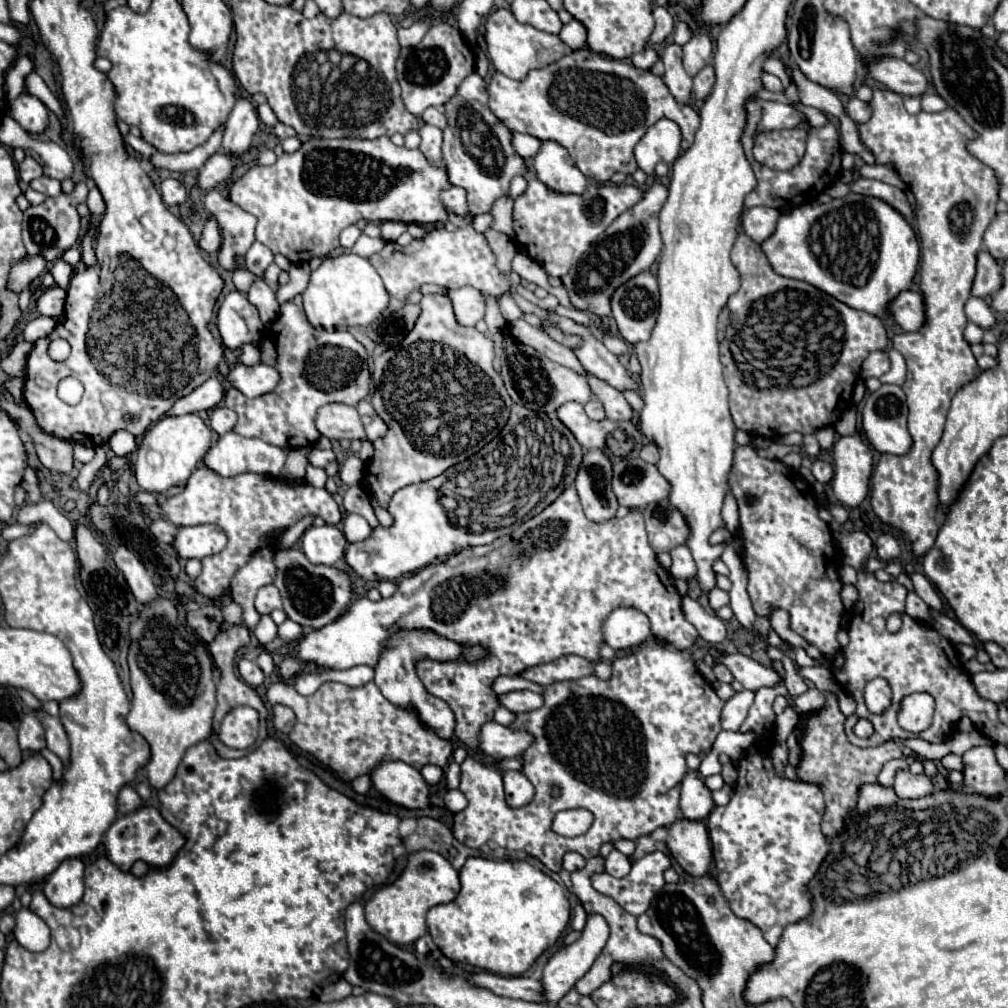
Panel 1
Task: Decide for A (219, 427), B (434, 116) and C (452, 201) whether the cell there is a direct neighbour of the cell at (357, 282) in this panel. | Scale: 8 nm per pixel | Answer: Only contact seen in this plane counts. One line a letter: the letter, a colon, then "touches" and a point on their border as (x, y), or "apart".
A: apart
B: apart
C: apart

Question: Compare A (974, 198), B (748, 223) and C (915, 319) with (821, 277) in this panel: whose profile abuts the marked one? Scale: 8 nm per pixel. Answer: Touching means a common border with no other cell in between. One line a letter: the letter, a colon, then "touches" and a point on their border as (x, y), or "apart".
A: touches (919, 250)
B: touches (773, 230)
C: touches (892, 299)

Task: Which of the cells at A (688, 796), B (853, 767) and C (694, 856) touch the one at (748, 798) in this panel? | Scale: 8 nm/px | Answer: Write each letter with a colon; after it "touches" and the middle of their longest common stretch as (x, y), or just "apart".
A: touches (709, 814)
B: touches (822, 816)
C: touches (710, 844)

